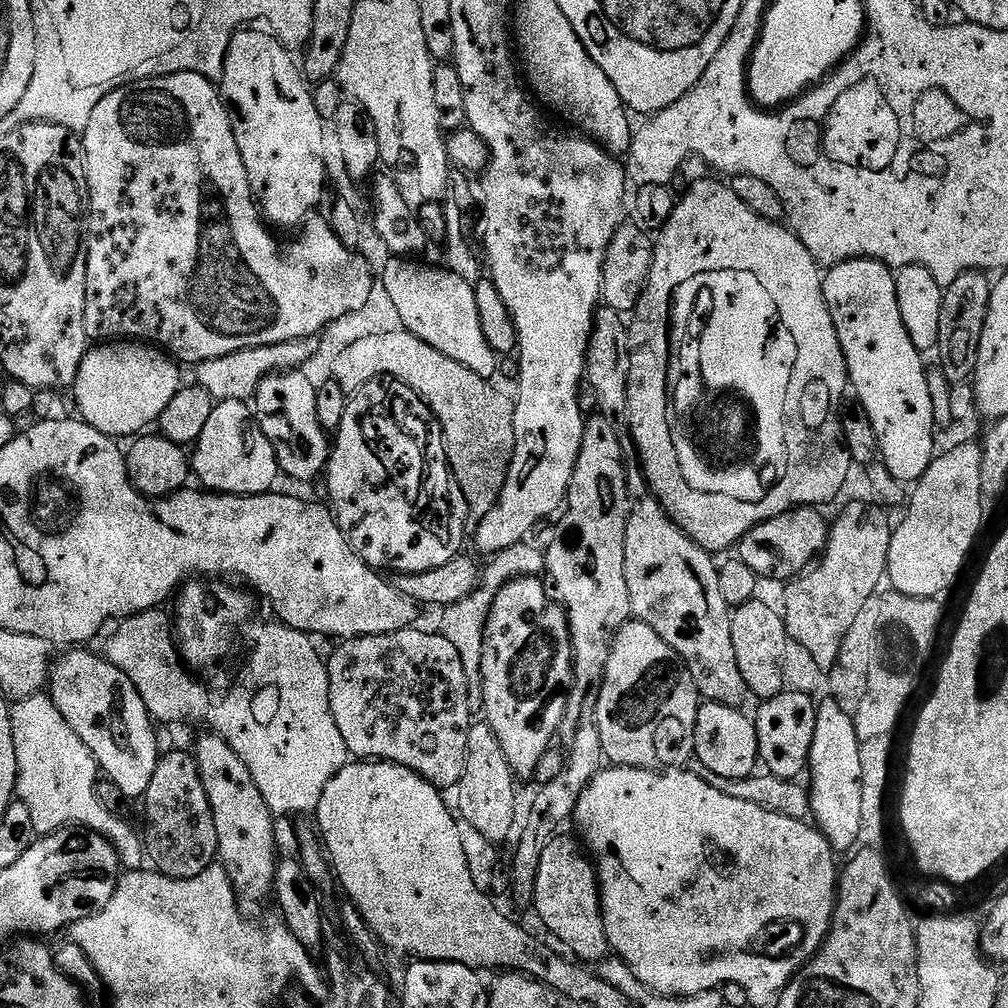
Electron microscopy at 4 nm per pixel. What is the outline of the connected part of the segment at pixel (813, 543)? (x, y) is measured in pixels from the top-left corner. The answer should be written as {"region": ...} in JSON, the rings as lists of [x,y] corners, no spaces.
{"region":[[[815,507],[794,508],[792,511],[764,520],[754,530],[741,538],[738,559],[761,580],[784,580],[791,582],[809,571],[817,559],[824,554],[828,544],[829,521],[819,516]]]}

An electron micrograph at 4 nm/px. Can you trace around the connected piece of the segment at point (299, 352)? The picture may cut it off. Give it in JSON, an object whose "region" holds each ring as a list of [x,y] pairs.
{"region":[[[312,338],[291,340],[274,346],[258,346],[257,348],[238,350],[234,354],[226,354],[222,358],[203,360],[202,363],[195,365],[195,383],[206,389],[212,395],[213,401],[242,400],[248,402],[255,397],[260,383],[267,376],[271,376],[274,372],[291,372],[303,369],[304,363],[315,354],[316,343],[317,341]]]}

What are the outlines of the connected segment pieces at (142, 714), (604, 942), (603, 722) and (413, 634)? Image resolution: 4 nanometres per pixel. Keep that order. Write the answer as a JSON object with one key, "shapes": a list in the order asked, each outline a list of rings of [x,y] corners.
{"shapes":[[[[68,650],[64,657],[57,659],[50,669],[50,695],[54,706],[70,722],[74,734],[86,742],[86,746],[96,759],[99,771],[104,772],[112,779],[112,784],[124,796],[139,801],[146,794],[150,781],[154,779],[154,770],[158,766],[162,749],[156,741],[157,725],[152,715],[146,710],[146,702],[142,700],[142,694],[138,694],[136,683],[118,666],[114,666],[103,655],[95,656],[88,650]]],[[[561,834],[550,842],[550,846],[546,846],[546,854],[542,854],[542,862],[538,866],[534,909],[548,927],[549,934],[561,940],[577,956],[577,961],[599,962],[610,952],[604,915],[600,909],[600,882],[596,878],[595,863],[573,840],[567,834]]],[[[635,618],[629,619],[612,639],[610,658],[606,662],[604,681],[595,693],[596,725],[602,742],[605,761],[621,768],[641,768],[651,772],[680,770],[694,756],[694,726],[702,697],[690,678],[688,669],[680,662],[676,651],[650,626]]],[[[419,627],[404,628],[400,632],[391,632],[381,636],[357,636],[355,640],[343,641],[340,649],[331,657],[327,657],[328,677],[330,678],[330,714],[334,714],[334,726],[338,726],[342,734],[342,742],[346,742],[349,753],[356,758],[371,758],[376,762],[397,764],[416,772],[423,780],[430,781],[435,788],[455,789],[466,770],[470,730],[474,723],[474,714],[470,710],[470,694],[466,686],[466,670],[462,670],[462,658],[458,658],[458,650],[439,631],[419,632]]]]}

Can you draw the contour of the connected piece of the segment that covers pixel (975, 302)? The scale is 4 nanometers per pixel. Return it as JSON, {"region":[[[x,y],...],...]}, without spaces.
{"region":[[[967,272],[944,288],[942,318],[938,322],[938,342],[934,349],[940,355],[938,369],[950,385],[967,384],[976,370],[976,355],[980,349],[982,330],[990,306],[993,281],[982,272]]]}

